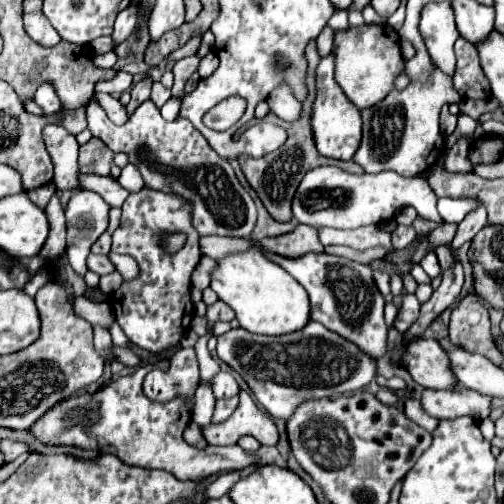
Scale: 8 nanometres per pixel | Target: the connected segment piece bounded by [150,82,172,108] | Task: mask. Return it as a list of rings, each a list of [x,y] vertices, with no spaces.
[[[154,82],[154,84],[152,84],[152,96],[150,96],[150,100],[154,100],[154,104],[156,104],[158,108],[162,108],[162,104],[164,104],[170,96],[172,96],[170,90],[164,88],[160,82]]]

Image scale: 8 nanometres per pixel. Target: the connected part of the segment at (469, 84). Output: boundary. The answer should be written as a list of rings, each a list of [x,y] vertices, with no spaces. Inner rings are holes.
[[[464,38],[456,40],[456,74],[454,74],[454,88],[466,100],[484,100],[490,98],[490,84],[486,74],[480,66],[480,56],[474,44],[468,44]]]

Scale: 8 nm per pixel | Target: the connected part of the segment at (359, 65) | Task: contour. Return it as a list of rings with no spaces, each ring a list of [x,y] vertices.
[[[348,26],[346,30],[336,32],[332,50],[336,52],[336,80],[344,88],[344,94],[360,110],[384,100],[394,90],[394,82],[404,68],[404,58],[400,54],[400,38],[394,30],[386,26]]]

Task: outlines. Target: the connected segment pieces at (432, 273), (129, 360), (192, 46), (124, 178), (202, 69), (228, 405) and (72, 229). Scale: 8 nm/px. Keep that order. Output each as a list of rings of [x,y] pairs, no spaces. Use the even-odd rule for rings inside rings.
[[[432,250],[420,260],[420,266],[424,268],[424,272],[426,272],[430,278],[436,278],[436,276],[442,272],[442,268],[440,268],[440,264],[438,264],[438,258],[436,258],[436,252],[432,252]]]
[[[114,346],[112,354],[114,354],[114,356],[122,356],[122,362],[124,362],[126,366],[130,366],[130,368],[140,364],[140,358],[138,358],[136,354],[132,354],[130,350],[126,350],[126,348],[118,348],[118,346]]]
[[[192,38],[190,44],[184,44],[182,48],[178,48],[172,56],[168,56],[168,60],[180,60],[184,56],[194,56],[196,50],[198,50],[198,46],[200,46],[200,38]]]
[[[126,164],[122,168],[122,174],[118,178],[118,182],[128,190],[128,192],[138,192],[144,186],[144,180],[140,176],[140,170],[134,164]]]
[[[208,52],[202,60],[200,60],[200,66],[198,66],[198,74],[200,78],[204,76],[210,76],[214,72],[214,68],[218,66],[218,56],[214,52]]]
[[[238,396],[232,400],[218,400],[214,416],[212,416],[212,424],[220,424],[220,422],[228,420],[236,408],[238,408]]]
[[[74,190],[66,206],[68,226],[68,264],[78,276],[88,272],[86,258],[94,240],[106,232],[110,206],[106,200],[92,190]]]

